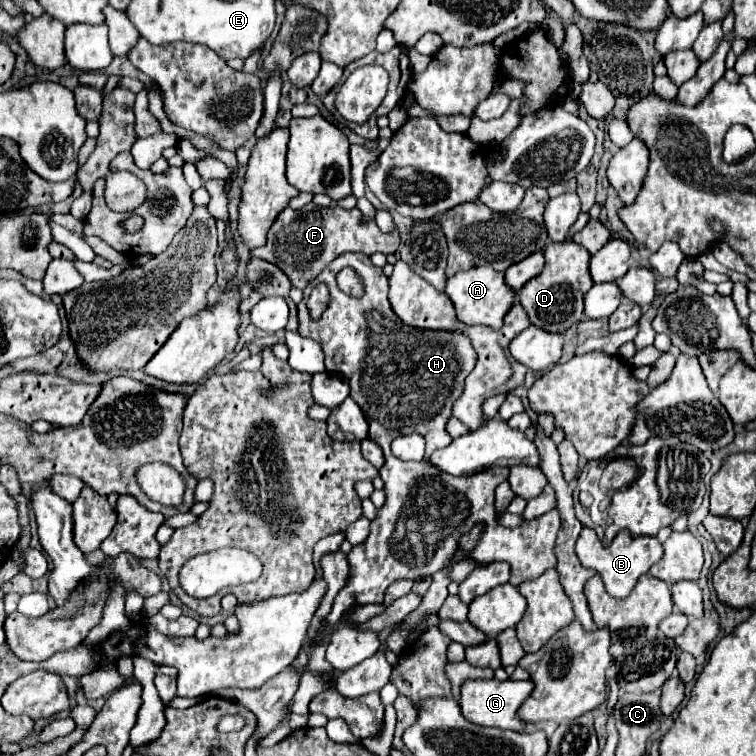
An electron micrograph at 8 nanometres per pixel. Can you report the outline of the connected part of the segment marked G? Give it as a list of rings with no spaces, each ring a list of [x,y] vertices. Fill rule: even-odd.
[[[464,680],[460,686],[460,710],[462,716],[468,718],[474,724],[480,726],[496,726],[502,730],[522,730],[524,722],[520,722],[520,718],[516,716],[518,706],[526,700],[526,696],[530,696],[532,690],[532,682],[518,682],[518,680]]]

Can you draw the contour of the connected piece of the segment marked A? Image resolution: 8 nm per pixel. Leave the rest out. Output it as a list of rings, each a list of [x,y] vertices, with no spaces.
[[[492,266],[470,268],[456,272],[446,280],[446,294],[450,296],[458,318],[464,324],[486,324],[492,328],[502,326],[502,318],[514,302],[514,292],[504,282],[504,272],[496,272]]]

